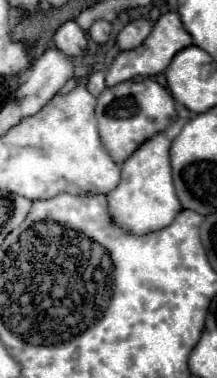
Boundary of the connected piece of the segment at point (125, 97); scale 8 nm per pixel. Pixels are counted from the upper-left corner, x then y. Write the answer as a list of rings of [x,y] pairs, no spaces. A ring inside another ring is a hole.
[[[144,78],[142,82],[140,80],[120,82],[112,88],[106,88],[98,96],[96,118],[104,148],[108,150],[108,154],[116,164],[122,164],[140,144],[144,144],[144,140],[166,130],[168,124],[176,120],[174,98],[166,88],[162,88],[158,82],[150,78]]]

